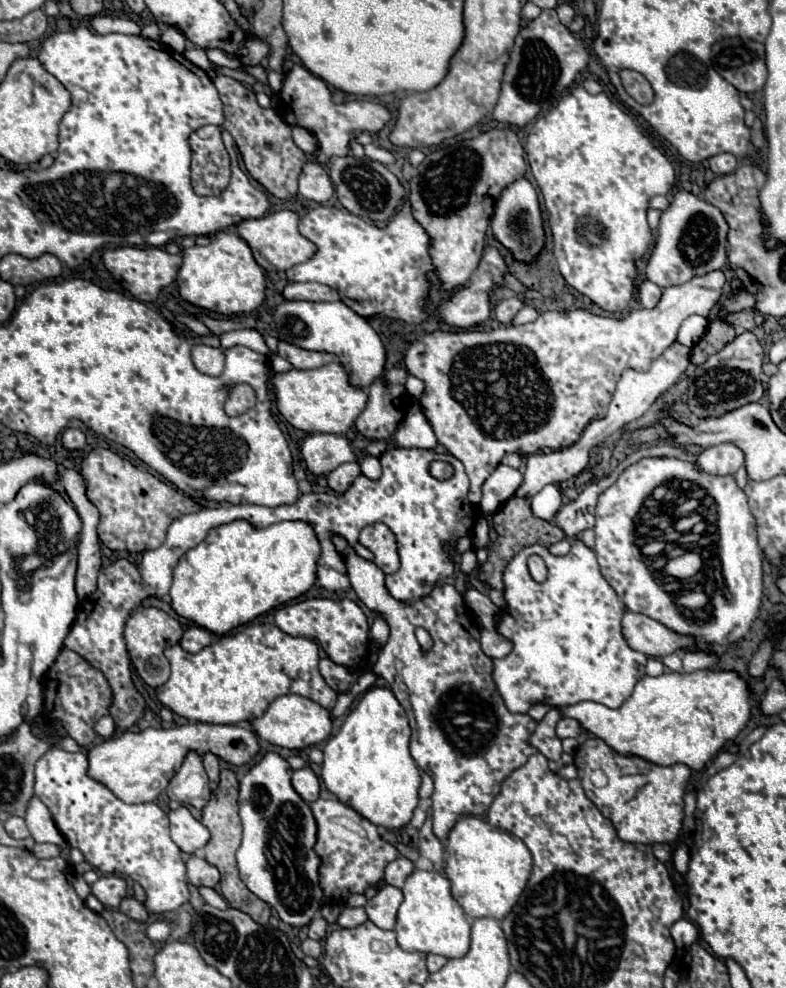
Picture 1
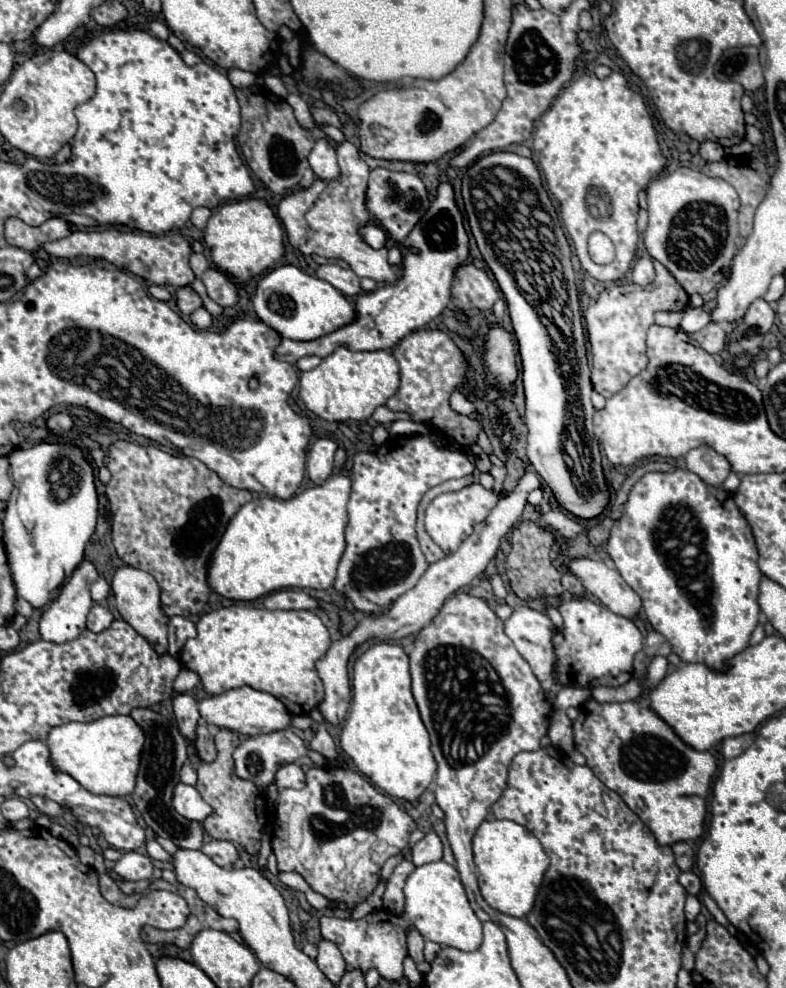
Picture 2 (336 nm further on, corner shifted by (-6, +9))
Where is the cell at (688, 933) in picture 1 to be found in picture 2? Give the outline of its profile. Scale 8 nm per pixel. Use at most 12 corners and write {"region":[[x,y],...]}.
{"region":[[696,895],[686,899],[686,919],[696,921],[700,901]]}

